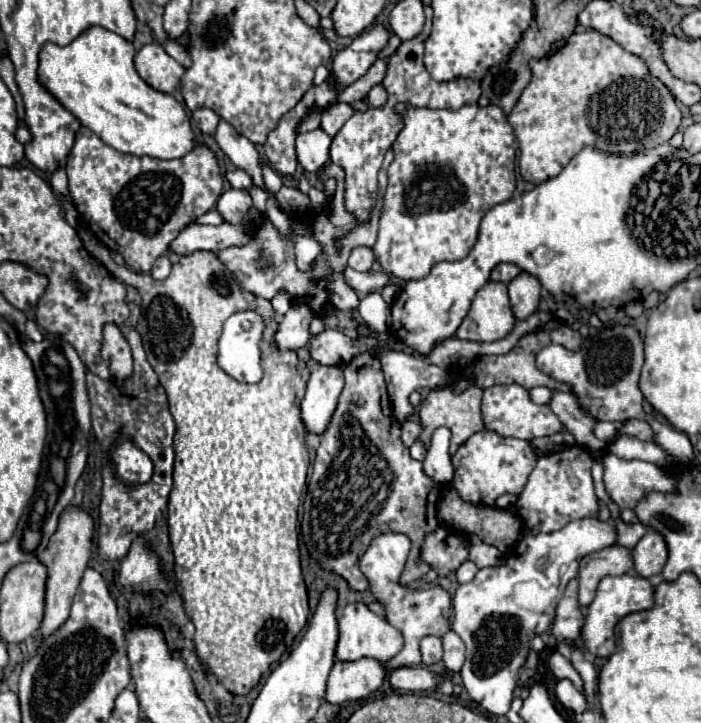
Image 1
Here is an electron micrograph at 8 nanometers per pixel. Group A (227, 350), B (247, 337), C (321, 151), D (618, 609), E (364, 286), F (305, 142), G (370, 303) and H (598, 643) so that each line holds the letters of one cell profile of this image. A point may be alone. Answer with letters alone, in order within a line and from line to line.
A B
C F
D H
E
G

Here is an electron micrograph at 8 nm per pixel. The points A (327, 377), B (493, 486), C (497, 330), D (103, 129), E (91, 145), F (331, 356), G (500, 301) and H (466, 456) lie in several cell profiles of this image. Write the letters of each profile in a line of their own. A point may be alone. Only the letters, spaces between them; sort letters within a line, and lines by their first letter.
A
B H
C G
D
E
F

